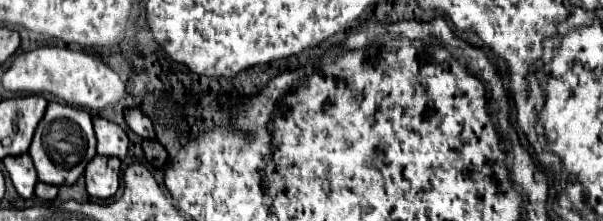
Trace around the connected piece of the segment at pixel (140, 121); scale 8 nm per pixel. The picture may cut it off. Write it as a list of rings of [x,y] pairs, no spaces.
[[[125,110],[125,120],[129,124],[129,128],[141,136],[141,138],[149,138],[153,132],[153,124],[147,116],[143,116],[139,110]]]

